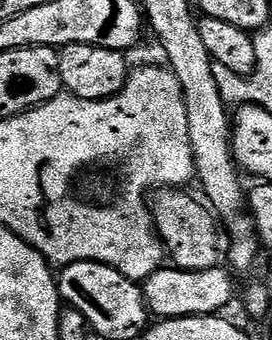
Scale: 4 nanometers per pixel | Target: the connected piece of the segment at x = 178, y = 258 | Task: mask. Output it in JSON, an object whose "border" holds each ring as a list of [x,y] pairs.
{"border":[[[163,187],[150,198],[151,218],[163,241],[164,250],[173,260],[174,268],[185,271],[209,271],[220,268],[227,261],[229,238],[221,231],[214,212],[202,200],[193,198],[179,187]]]}

